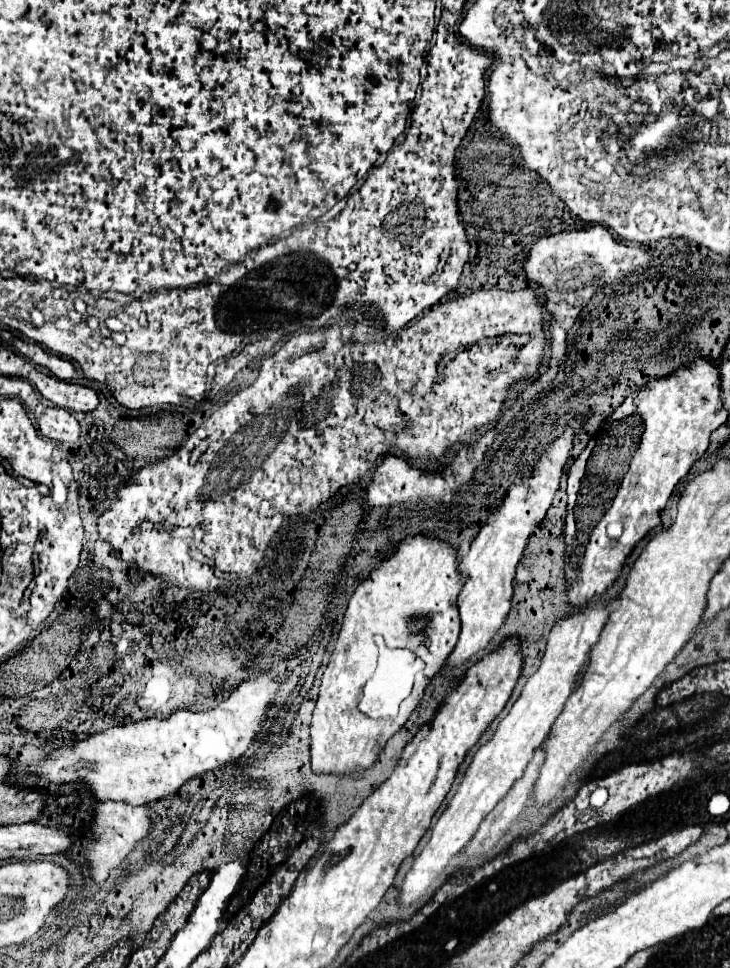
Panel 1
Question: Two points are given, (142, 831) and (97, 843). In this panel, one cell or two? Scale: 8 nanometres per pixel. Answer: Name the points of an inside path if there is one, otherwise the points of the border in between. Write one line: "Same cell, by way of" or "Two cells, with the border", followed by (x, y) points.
Same cell, by way of (117, 845)

